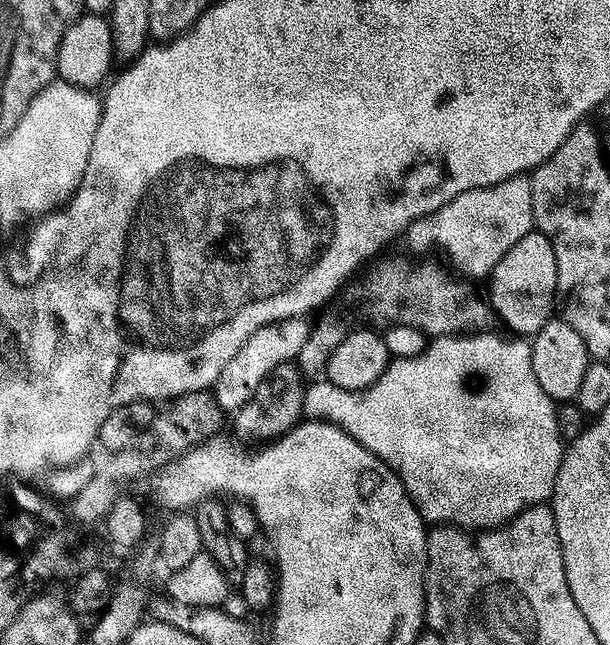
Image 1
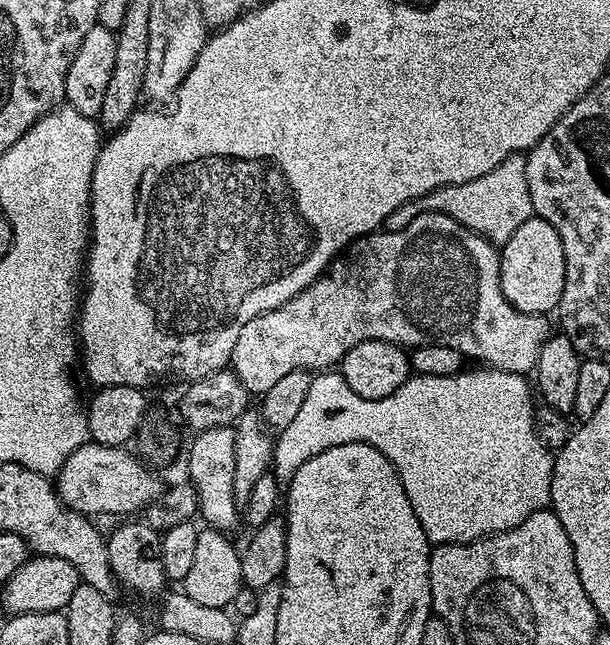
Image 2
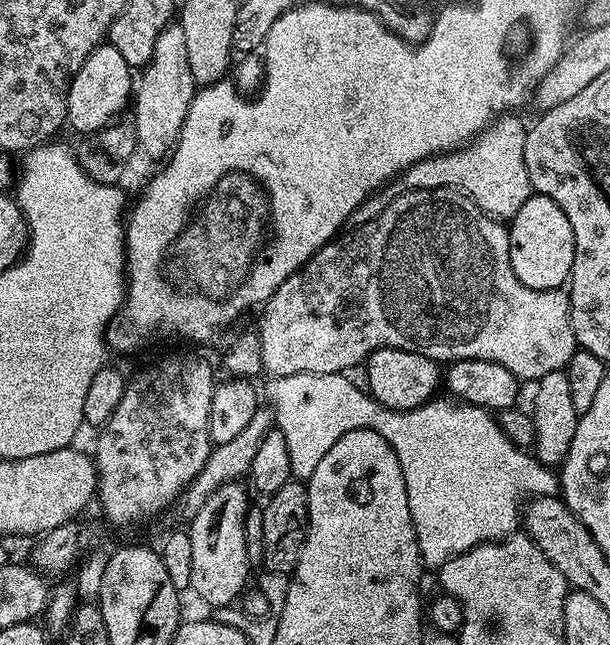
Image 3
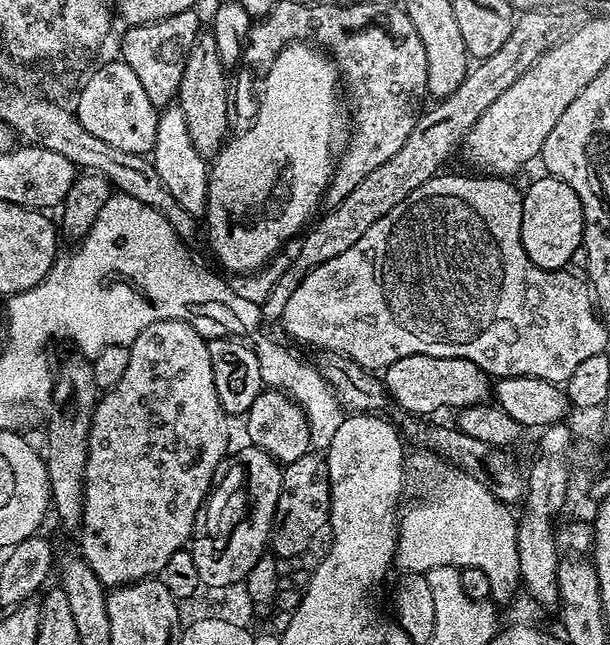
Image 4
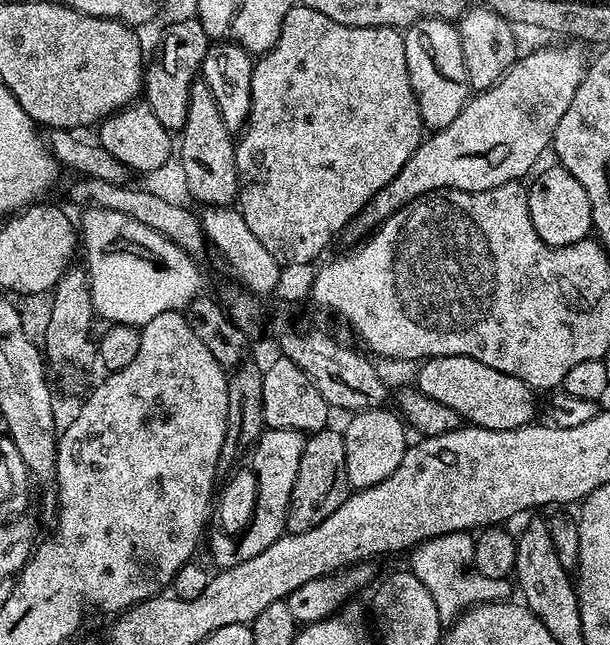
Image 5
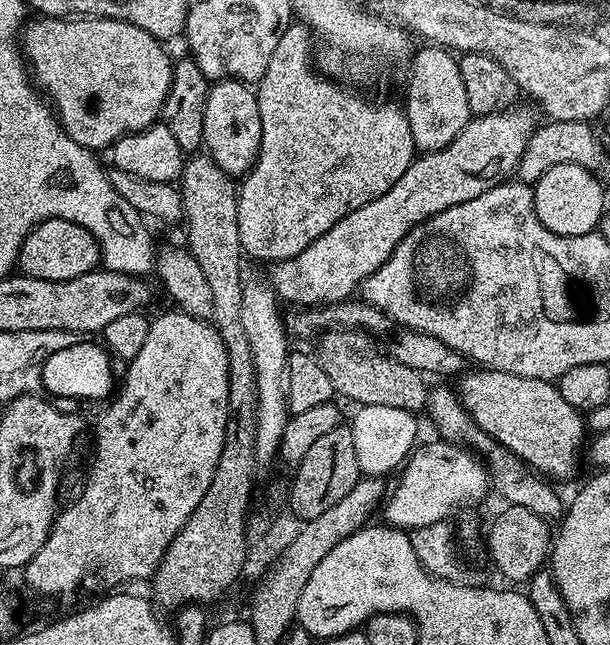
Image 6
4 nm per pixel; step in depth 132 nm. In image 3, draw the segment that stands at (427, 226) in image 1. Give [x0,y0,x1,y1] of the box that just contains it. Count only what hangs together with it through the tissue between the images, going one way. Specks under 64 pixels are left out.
[402,114,534,222]

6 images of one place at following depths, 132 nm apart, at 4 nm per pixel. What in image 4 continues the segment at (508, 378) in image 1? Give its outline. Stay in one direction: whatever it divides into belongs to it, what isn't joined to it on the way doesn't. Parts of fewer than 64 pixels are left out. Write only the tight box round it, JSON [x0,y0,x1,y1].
[254,336,520,601]

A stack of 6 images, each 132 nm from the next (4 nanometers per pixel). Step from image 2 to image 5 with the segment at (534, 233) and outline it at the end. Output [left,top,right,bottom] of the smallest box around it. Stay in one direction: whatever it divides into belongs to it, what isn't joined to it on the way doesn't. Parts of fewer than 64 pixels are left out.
[527,167,593,248]

